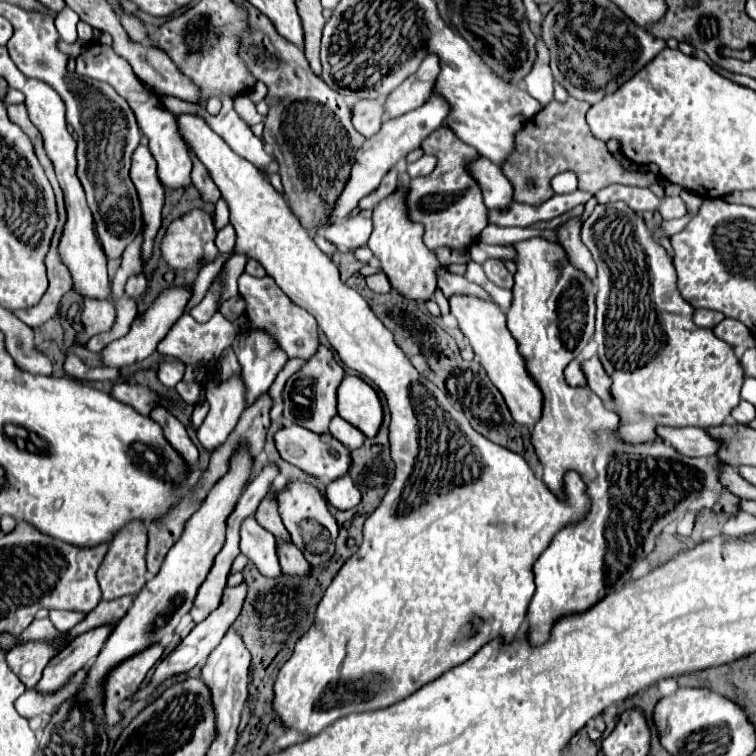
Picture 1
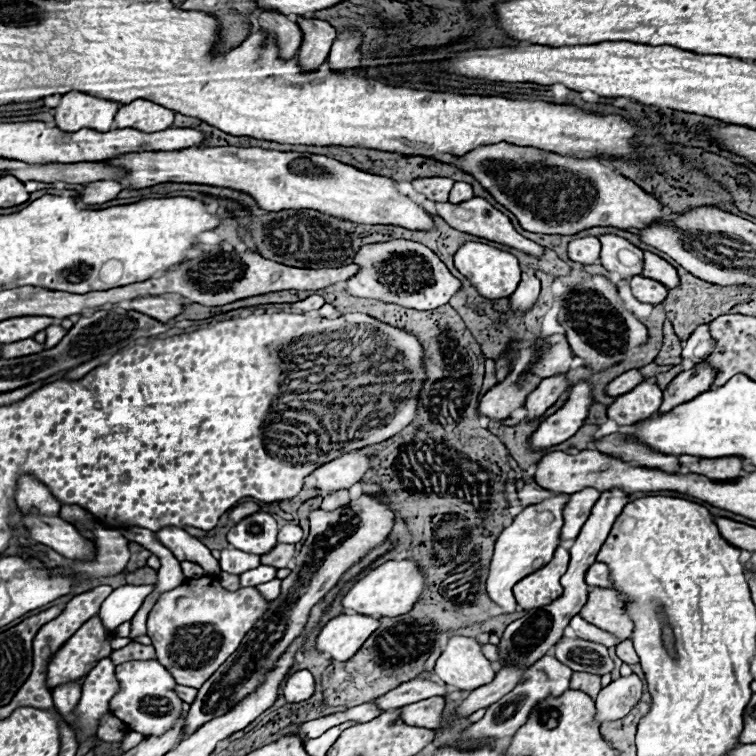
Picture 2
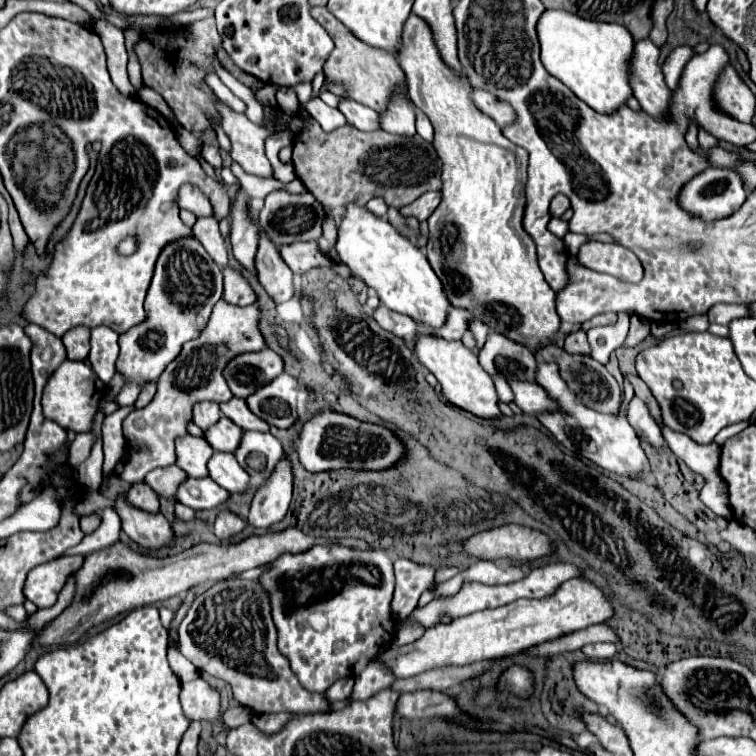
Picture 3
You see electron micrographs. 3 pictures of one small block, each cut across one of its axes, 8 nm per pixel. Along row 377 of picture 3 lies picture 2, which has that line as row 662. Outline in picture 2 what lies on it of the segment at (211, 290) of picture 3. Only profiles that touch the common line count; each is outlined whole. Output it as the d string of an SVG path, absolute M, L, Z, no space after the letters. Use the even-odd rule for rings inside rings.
M128 660L116 666L120 692L110 700L110 712L120 718L130 730L144 736L162 736L180 720L184 702L176 696L176 680L158 660Z

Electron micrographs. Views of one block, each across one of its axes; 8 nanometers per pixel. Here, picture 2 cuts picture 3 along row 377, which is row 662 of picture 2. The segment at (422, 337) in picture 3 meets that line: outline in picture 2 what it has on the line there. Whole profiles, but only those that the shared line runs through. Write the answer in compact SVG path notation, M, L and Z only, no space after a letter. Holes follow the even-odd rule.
M452 636L434 664L434 674L446 684L470 692L488 684L496 672L474 638Z

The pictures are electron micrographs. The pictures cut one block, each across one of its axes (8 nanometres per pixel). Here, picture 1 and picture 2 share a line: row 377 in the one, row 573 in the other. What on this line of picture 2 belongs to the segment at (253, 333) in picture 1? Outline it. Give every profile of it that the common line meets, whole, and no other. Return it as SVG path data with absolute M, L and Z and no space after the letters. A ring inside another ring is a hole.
M260 564L258 568L240 574L240 584L242 584L242 586L258 586L258 584L270 582L272 578L276 578L276 568Z

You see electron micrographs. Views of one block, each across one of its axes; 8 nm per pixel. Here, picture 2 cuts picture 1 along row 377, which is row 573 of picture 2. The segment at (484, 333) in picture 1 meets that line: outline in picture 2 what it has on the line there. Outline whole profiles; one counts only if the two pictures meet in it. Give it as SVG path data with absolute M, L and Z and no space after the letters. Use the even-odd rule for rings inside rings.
M556 496L556 498L542 500L540 504L526 506L526 508L524 508L516 518L514 518L514 522L512 522L510 526L506 526L506 528L502 530L502 534L498 536L496 546L494 546L494 556L492 556L492 562L490 562L488 580L486 580L486 592L488 592L490 600L492 600L492 602L496 602L496 604L502 608L502 614L512 614L512 612L516 610L516 600L514 600L514 594L512 594L512 586L514 586L520 578L524 578L524 576L528 576L528 574L532 574L532 572L540 570L544 564L548 564L548 560L552 560L552 552L554 552L554 550L556 550L556 546L560 544L560 524L564 522L564 520L562 520L564 502L568 502L568 498ZM542 510L550 510L550 512L554 514L552 524L548 524L548 526L540 526L540 524L536 522L536 514L538 514L538 512L542 512Z

